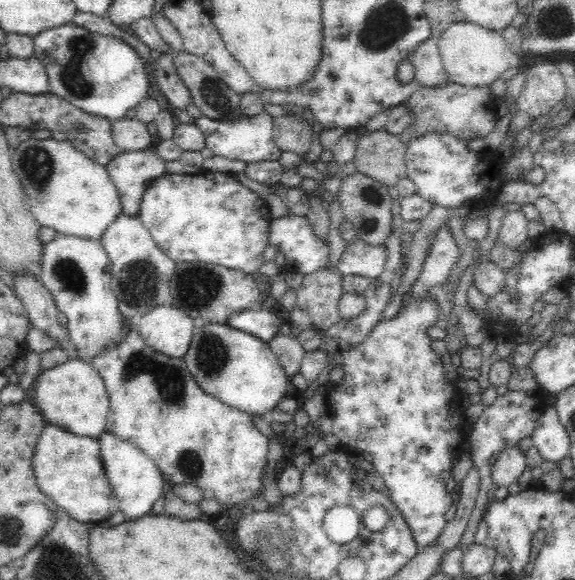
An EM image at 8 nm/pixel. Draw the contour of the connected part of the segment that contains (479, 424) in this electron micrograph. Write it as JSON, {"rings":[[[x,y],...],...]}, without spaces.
{"rings":[[[506,391],[505,394],[498,396],[492,405],[486,406],[482,414],[473,423],[468,440],[470,445],[472,445],[473,465],[477,467],[478,474],[480,474],[480,485],[478,485],[478,495],[469,517],[467,528],[459,543],[459,546],[463,547],[464,550],[468,545],[474,543],[476,527],[483,520],[485,509],[490,502],[488,499],[488,490],[492,487],[490,457],[498,454],[503,449],[516,446],[520,439],[530,437],[536,427],[536,423],[538,423],[541,408],[538,399],[534,399],[532,394],[526,394],[526,392],[522,391]]]}

